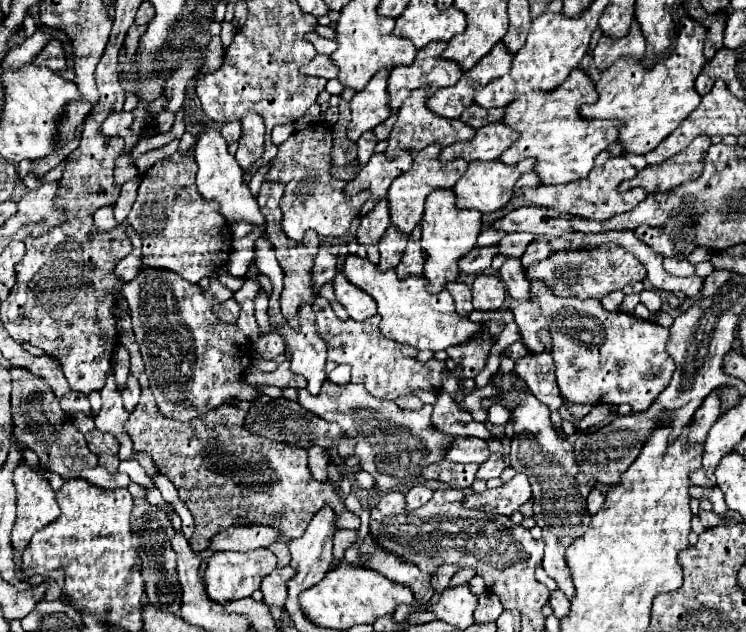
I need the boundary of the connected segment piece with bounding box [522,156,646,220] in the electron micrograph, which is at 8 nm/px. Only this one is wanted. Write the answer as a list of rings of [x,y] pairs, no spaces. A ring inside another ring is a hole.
[[[618,156],[618,158],[610,158],[606,166],[592,168],[588,178],[584,178],[584,180],[576,180],[572,184],[560,184],[560,186],[540,184],[536,188],[522,188],[522,194],[534,206],[554,208],[554,210],[560,210],[560,212],[568,212],[568,214],[576,214],[576,216],[592,218],[592,220],[606,220],[606,218],[612,218],[614,214],[632,210],[640,200],[646,198],[646,192],[642,188],[634,188],[634,190],[628,190],[628,192],[618,192],[616,190],[622,180],[634,178],[636,172],[638,170],[632,164],[628,164],[626,158]]]

